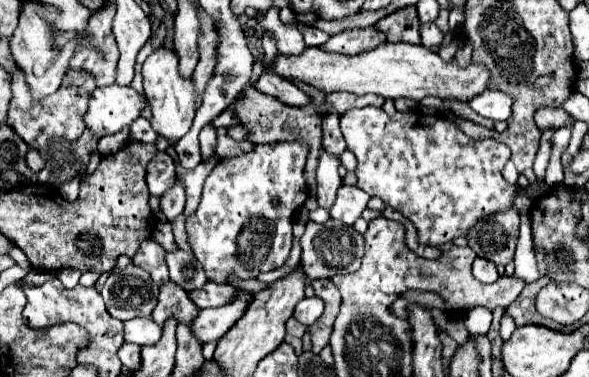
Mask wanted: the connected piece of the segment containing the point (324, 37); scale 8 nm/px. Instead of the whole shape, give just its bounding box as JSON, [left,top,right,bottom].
[303,26,329,46]

